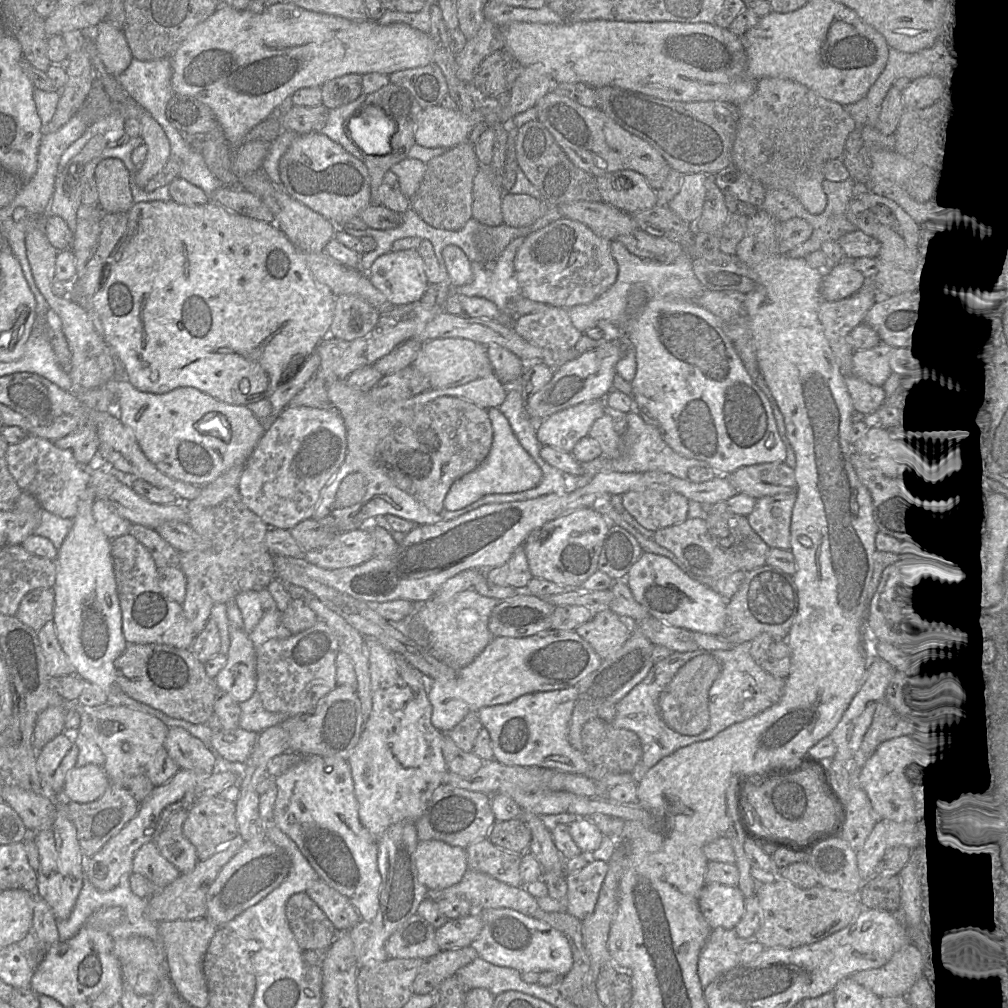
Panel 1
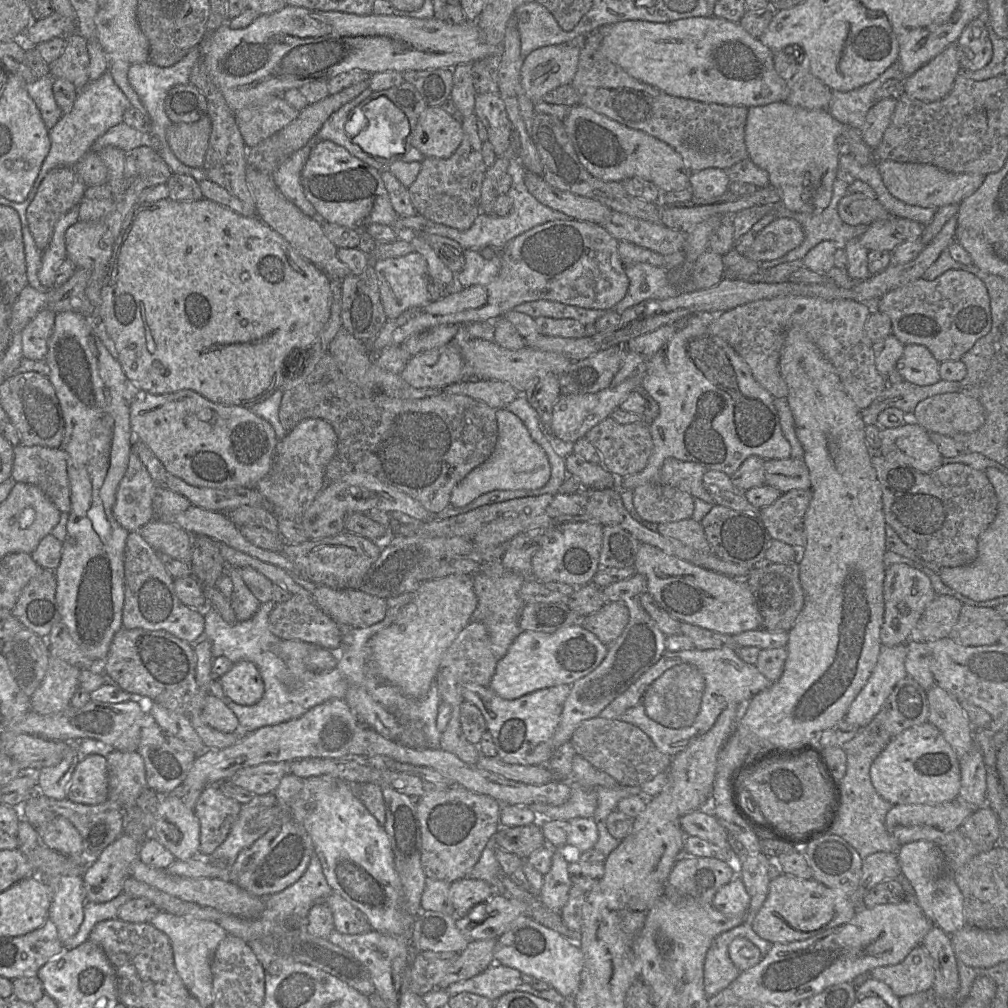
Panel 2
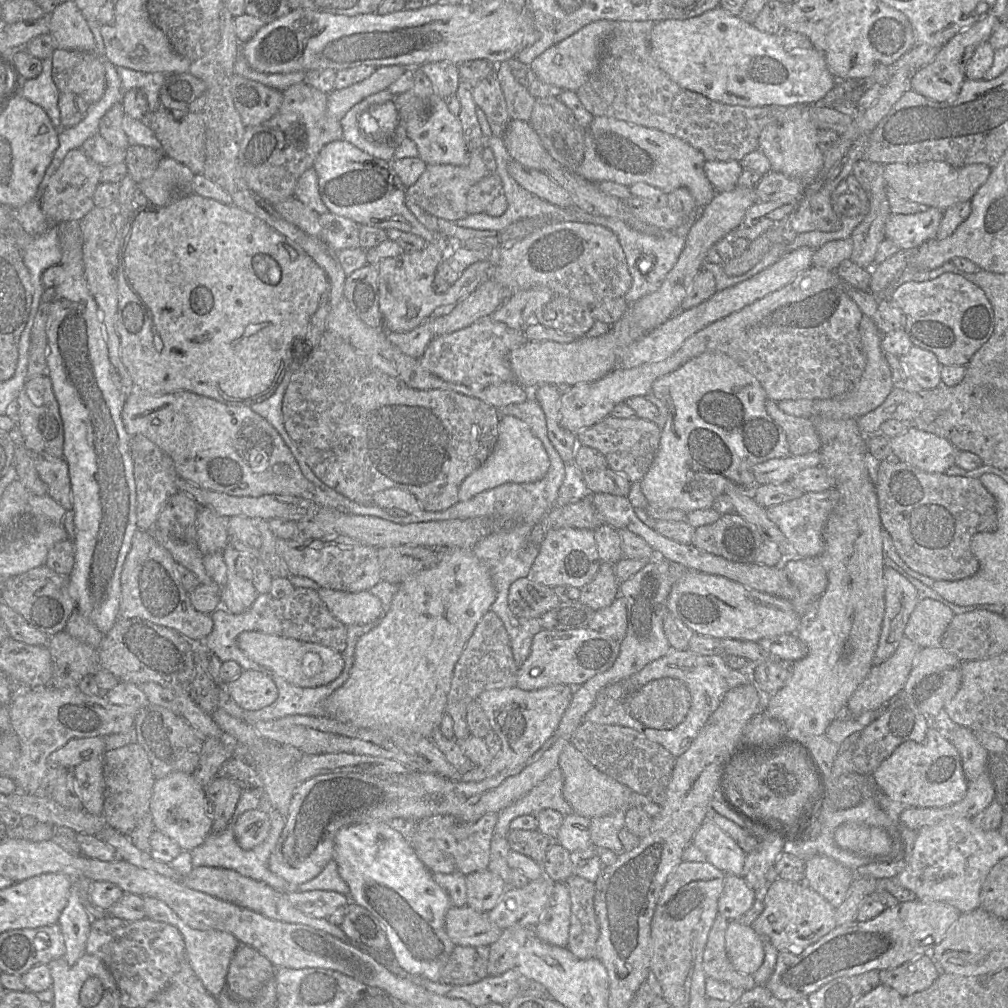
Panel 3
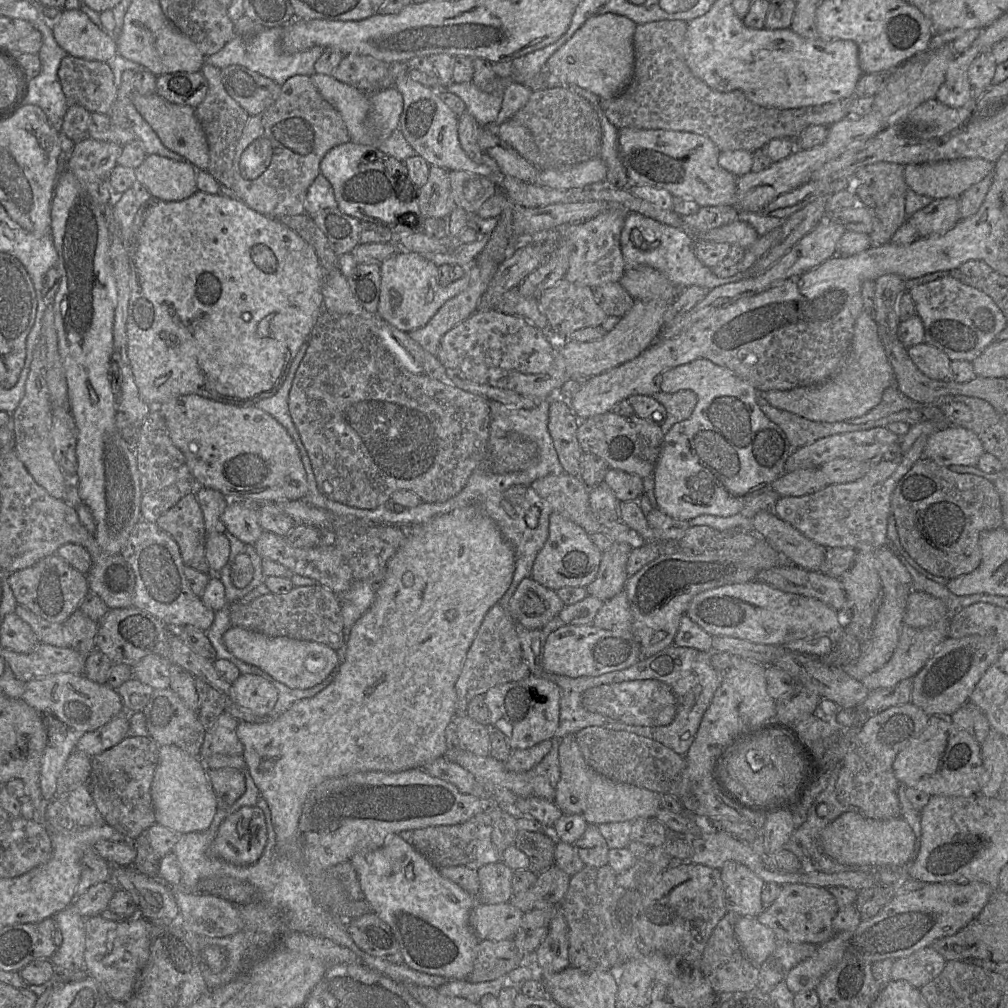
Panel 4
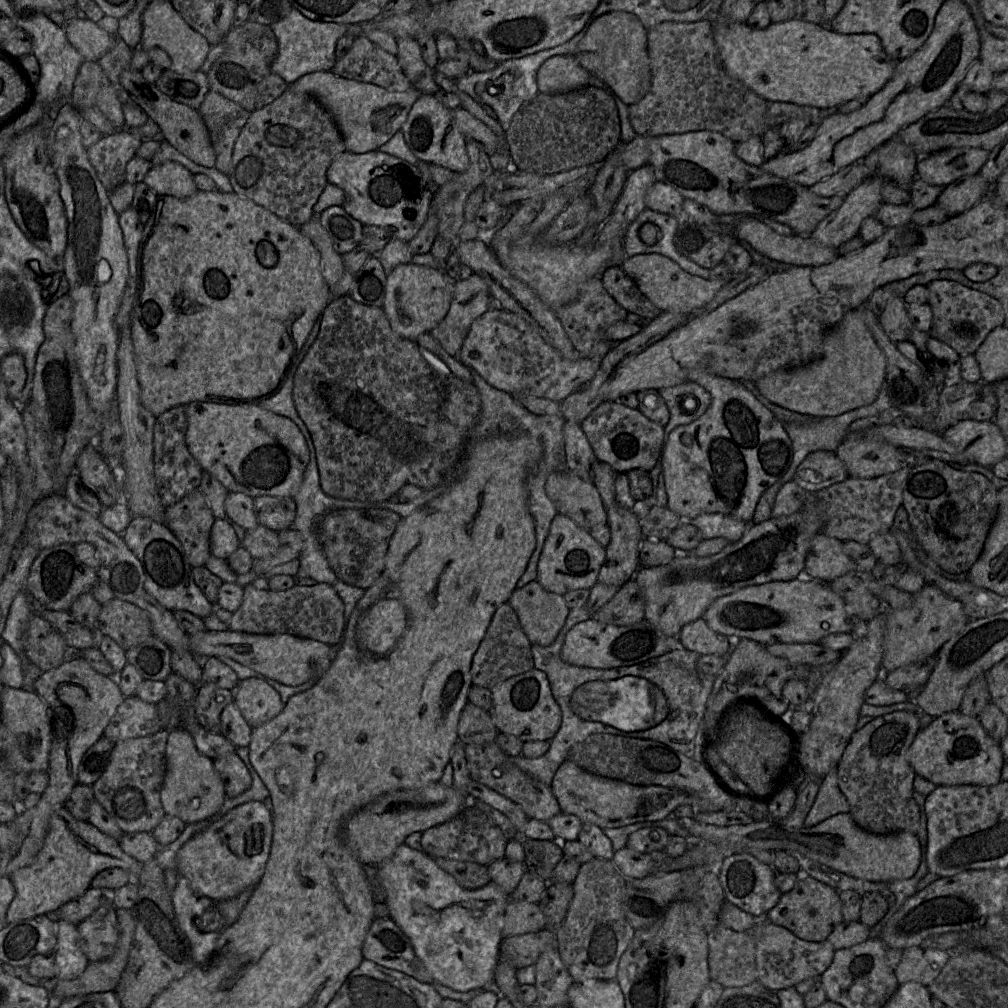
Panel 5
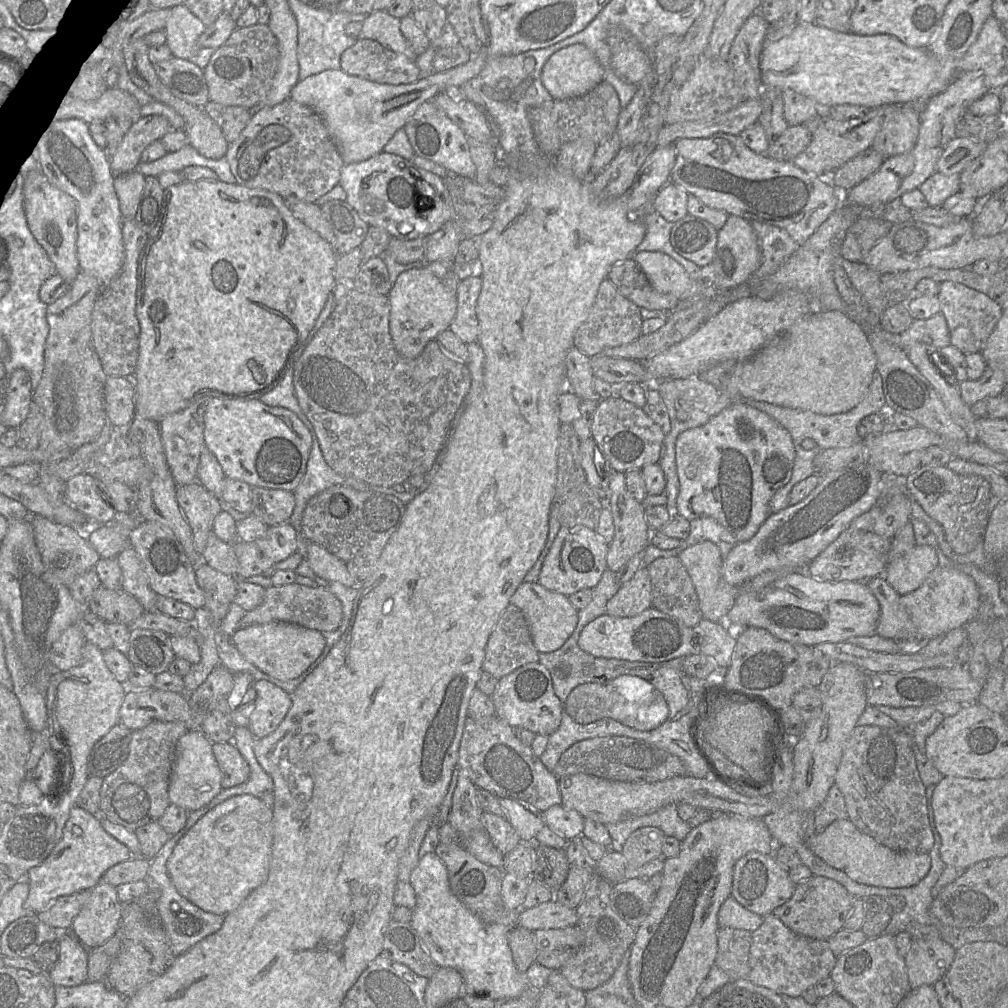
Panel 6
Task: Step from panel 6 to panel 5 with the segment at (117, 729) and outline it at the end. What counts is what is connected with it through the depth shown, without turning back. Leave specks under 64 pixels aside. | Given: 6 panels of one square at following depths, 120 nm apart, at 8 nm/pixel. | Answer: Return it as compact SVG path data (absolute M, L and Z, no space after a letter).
M100 737L81 758L77 773L77 783L92 786L109 764L115 742Z

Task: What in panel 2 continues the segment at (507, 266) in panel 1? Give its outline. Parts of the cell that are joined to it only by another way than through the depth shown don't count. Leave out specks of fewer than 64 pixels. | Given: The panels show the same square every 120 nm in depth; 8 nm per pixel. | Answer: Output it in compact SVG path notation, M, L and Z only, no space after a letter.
M501 249L497 255L490 260L483 258L483 256L474 250L464 250L465 264L463 269L456 274L453 288L450 291L460 291L461 288L473 285L485 285L492 282L500 272L502 265Z

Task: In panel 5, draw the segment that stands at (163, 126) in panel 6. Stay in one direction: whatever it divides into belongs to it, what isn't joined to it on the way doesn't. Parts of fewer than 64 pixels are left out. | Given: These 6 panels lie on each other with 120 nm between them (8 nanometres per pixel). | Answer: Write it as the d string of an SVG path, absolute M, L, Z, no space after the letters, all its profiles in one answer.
M133 127L118 129L112 135L103 136L96 144L87 149L88 159L107 192L126 181L126 166L136 156L137 150L143 143L140 137L128 133L127 128Z

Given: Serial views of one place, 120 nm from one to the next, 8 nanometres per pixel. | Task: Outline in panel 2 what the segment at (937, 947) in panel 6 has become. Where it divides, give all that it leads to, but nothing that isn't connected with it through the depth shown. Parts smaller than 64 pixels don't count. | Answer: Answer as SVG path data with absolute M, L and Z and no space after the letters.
M918 945L898 964L872 969L870 977L888 985L901 998L931 990L934 981L933 960L927 950Z

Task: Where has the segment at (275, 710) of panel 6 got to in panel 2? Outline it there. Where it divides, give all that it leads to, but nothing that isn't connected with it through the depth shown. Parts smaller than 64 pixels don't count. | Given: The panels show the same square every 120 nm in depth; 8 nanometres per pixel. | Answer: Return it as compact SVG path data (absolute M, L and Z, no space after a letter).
M249 661L234 663L219 681L230 702L251 706L259 702L264 693L264 683L258 668Z

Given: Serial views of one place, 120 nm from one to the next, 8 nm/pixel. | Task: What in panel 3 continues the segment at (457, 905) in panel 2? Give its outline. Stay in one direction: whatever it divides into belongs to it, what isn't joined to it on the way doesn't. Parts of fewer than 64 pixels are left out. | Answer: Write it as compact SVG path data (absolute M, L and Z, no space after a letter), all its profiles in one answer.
M488 869L466 876L466 905L479 912L493 909L508 888L504 880Z

